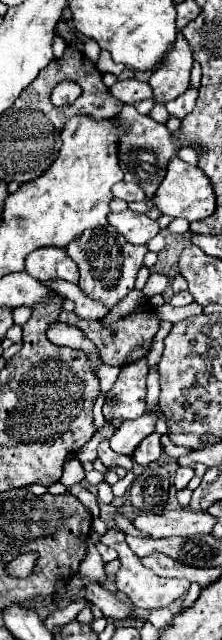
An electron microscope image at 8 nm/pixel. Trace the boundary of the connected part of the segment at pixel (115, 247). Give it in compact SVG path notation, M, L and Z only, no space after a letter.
M106 225L106 227L84 231L76 241L72 241L66 247L66 251L80 269L78 287L82 289L82 293L94 301L104 303L106 309L112 309L118 301L122 301L134 289L136 275L148 253L148 247L128 243L120 233L116 233L112 227Z

